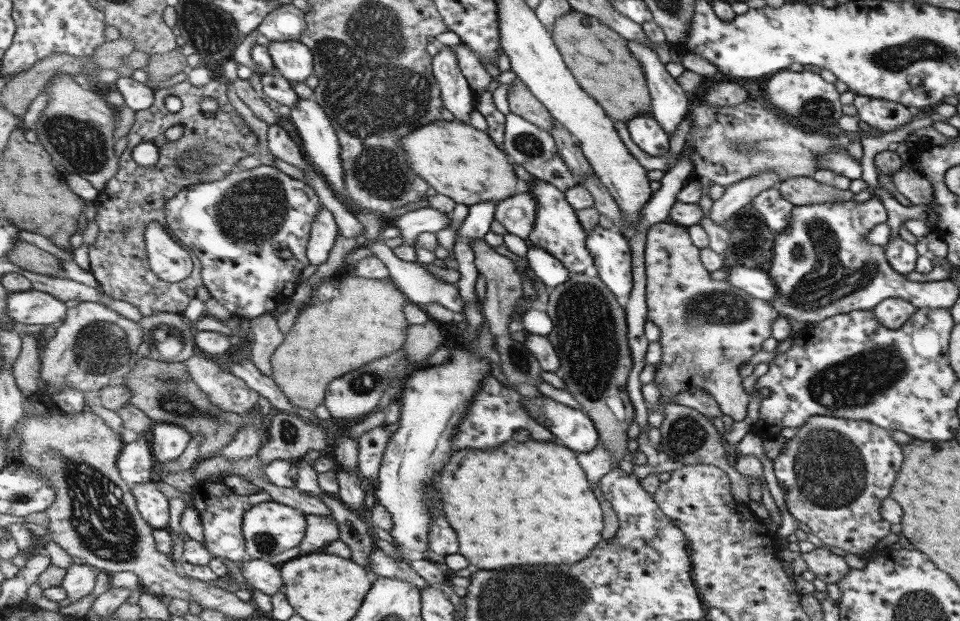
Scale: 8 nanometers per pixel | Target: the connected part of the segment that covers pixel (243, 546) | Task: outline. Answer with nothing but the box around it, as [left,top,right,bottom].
[193,481,272,562]

